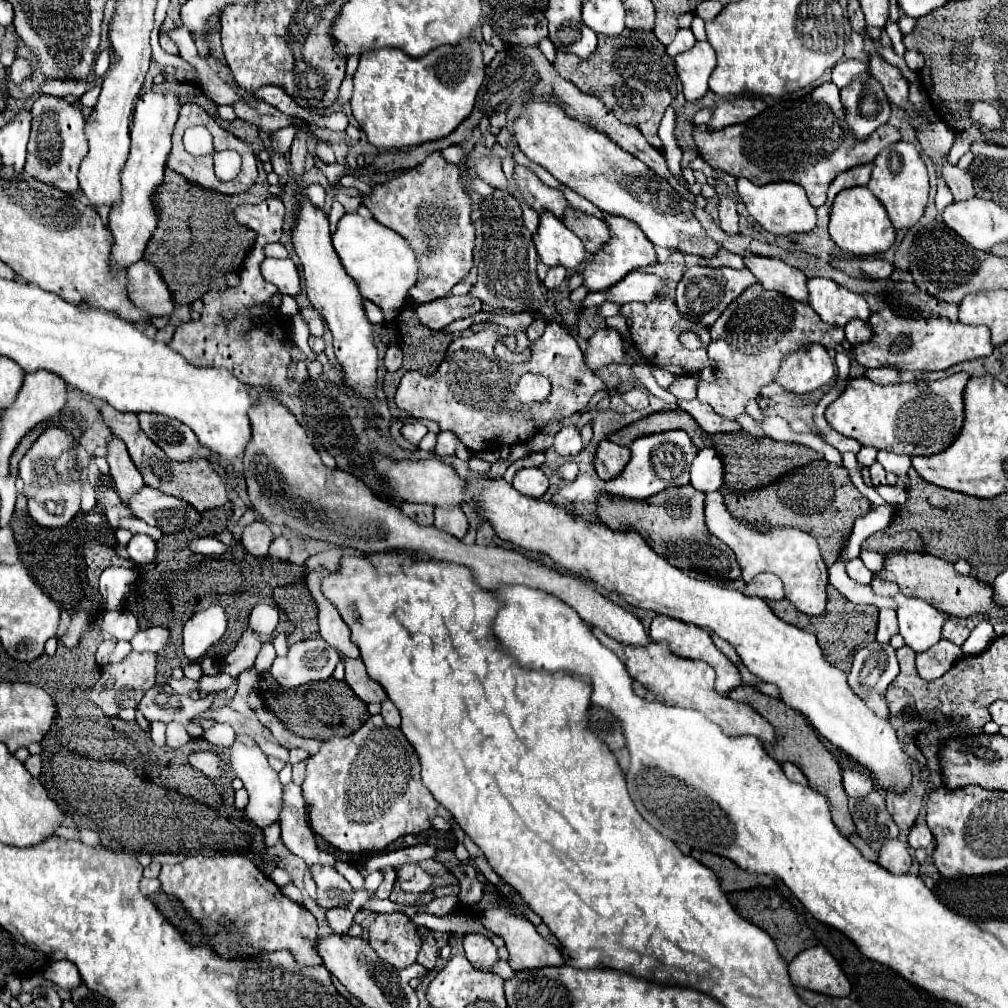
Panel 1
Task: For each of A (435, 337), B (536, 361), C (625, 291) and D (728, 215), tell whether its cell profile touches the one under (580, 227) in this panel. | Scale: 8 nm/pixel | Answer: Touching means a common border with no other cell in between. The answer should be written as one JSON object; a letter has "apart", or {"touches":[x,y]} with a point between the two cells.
{"A":"apart","B":"apart","C":"apart","D":"apart"}

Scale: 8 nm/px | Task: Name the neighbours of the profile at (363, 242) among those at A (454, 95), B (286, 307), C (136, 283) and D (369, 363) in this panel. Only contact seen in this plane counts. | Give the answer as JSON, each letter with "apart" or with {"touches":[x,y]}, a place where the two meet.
{"A":"apart","B":"apart","C":"apart","D":{"touches":[343,268]}}

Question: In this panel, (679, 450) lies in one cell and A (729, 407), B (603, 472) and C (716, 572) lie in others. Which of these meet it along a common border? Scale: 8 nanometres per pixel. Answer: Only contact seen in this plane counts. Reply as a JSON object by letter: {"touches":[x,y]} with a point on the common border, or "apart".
{"A":"apart","B":{"touches":[622,468]},"C":{"touches":[648,496]}}

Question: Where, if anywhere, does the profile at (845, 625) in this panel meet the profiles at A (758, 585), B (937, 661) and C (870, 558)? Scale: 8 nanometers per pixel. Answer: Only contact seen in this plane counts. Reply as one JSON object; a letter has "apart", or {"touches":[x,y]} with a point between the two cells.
{"A":{"touches":[776,600]},"B":"apart","C":"apart"}

